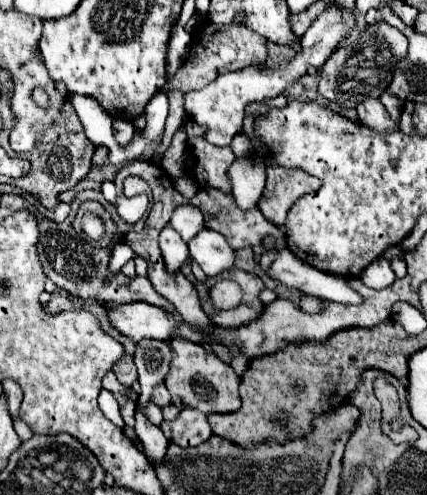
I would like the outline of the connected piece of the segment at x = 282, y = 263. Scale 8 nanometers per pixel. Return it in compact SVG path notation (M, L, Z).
M289 249L279 251L279 259L271 265L271 275L291 287L299 289L307 295L321 297L327 301L339 301L339 303L363 303L363 297L349 285L349 279L341 275L329 275L323 271L317 271L315 267L309 267L307 263L301 263Z

